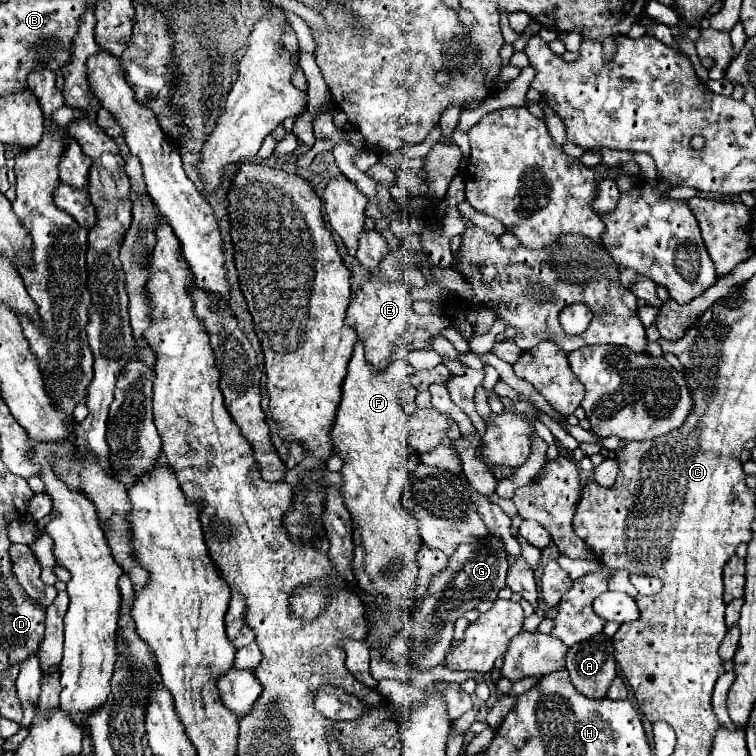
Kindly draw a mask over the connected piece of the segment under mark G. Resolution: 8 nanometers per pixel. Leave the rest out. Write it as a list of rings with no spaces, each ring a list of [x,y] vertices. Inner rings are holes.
[[[489,533],[487,539],[459,545],[455,555],[449,557],[447,567],[439,575],[435,575],[435,579],[431,579],[427,593],[423,595],[415,613],[411,613],[401,631],[411,643],[409,647],[411,659],[407,661],[405,667],[417,671],[429,671],[439,663],[443,663],[445,653],[451,647],[453,627],[455,627],[447,625],[447,619],[455,621],[463,617],[465,611],[475,609],[481,601],[495,601],[497,593],[505,587],[505,577],[507,577],[507,551],[497,535]]]

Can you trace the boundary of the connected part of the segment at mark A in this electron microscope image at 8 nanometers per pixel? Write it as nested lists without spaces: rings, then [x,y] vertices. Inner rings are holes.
[[[599,633],[567,651],[565,671],[573,687],[589,699],[603,699],[615,679],[613,643],[605,633]]]

